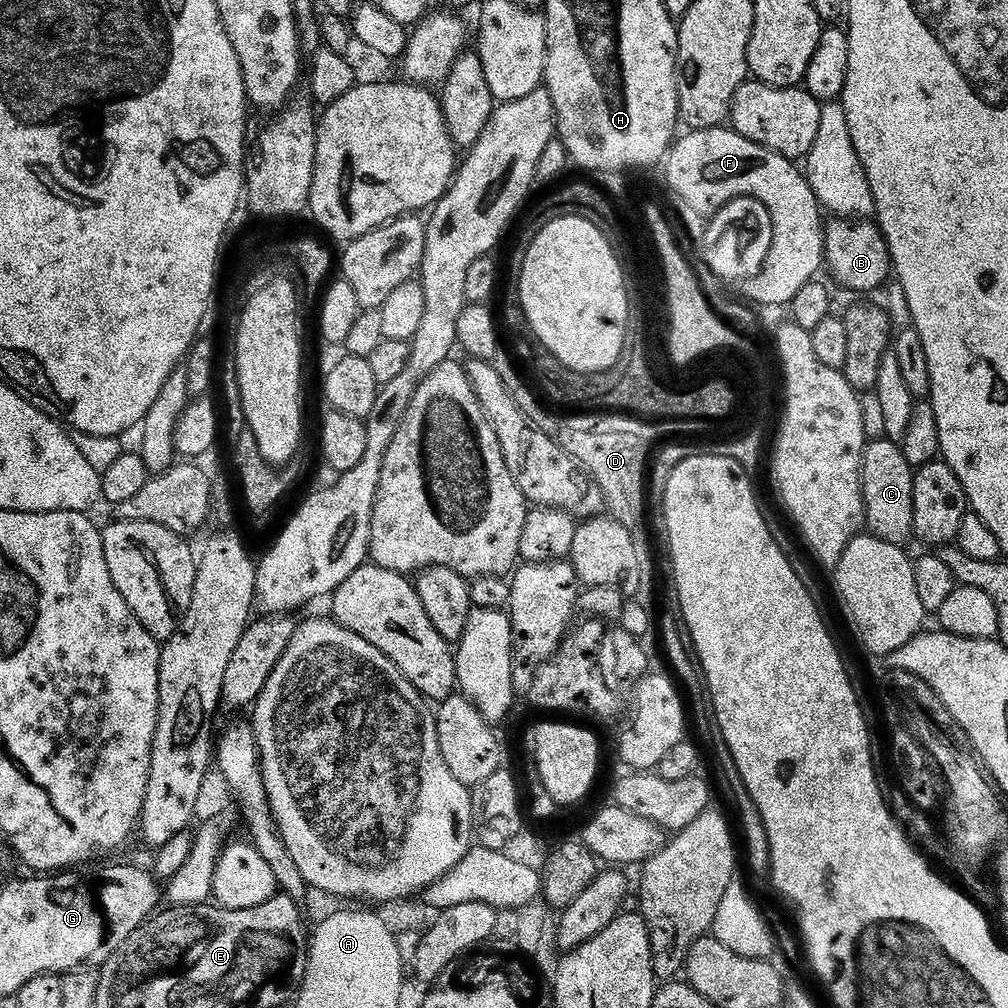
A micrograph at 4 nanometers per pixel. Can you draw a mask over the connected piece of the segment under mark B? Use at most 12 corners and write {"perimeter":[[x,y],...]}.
{"perimeter":[[836,218],[824,263],[852,292],[889,283],[892,255],[872,222]]}

